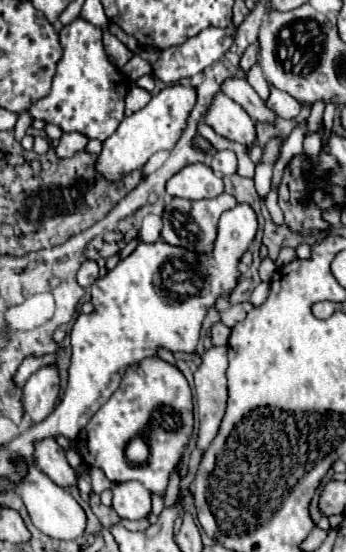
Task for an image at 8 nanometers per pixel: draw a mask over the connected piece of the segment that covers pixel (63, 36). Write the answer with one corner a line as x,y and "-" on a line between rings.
82,17
60,31
60,41
64,55
58,63
52,91
48,97
34,103
30,113
32,117
58,125
64,133
80,131
90,139
104,141
124,119
124,97
128,91
128,81
118,71
118,67
108,61
102,45
102,31

